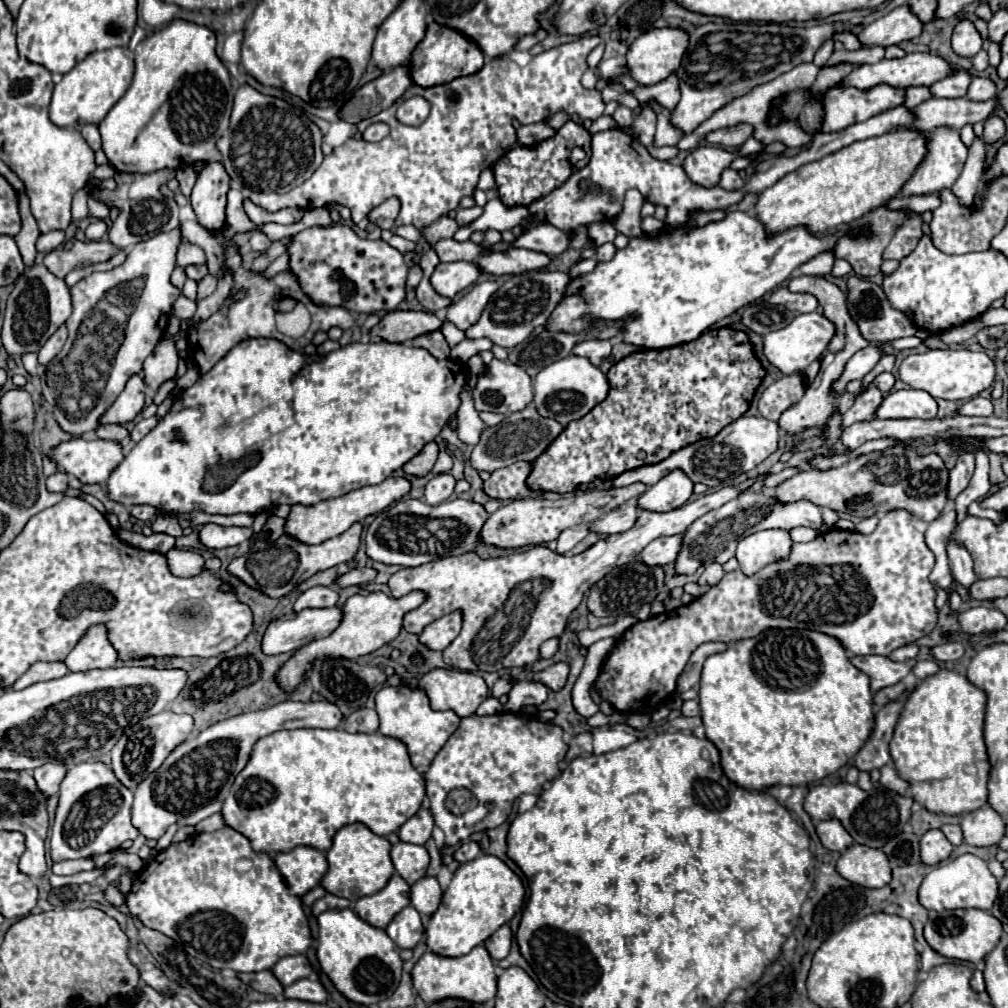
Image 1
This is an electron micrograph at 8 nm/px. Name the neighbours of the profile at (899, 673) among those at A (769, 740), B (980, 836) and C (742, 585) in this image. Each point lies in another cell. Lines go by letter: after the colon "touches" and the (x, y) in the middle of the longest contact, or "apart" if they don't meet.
A: touches (863, 672)
B: apart
C: touches (869, 654)

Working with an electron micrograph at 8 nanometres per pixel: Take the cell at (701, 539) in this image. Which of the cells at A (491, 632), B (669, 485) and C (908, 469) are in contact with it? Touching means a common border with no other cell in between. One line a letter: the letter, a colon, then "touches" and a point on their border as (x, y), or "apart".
A: touches (713, 509)
B: apart
C: touches (794, 500)

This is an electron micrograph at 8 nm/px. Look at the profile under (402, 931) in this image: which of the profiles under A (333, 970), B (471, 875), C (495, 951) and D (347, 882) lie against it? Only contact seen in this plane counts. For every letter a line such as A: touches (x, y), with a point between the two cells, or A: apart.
A: touches (391, 939)
B: touches (424, 929)
C: apart
D: apart

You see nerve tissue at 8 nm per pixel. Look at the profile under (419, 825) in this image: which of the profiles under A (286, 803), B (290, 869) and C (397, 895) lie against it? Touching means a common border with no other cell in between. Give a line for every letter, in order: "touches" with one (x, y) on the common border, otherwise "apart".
A: touches (408, 819)
B: apart
C: apart

